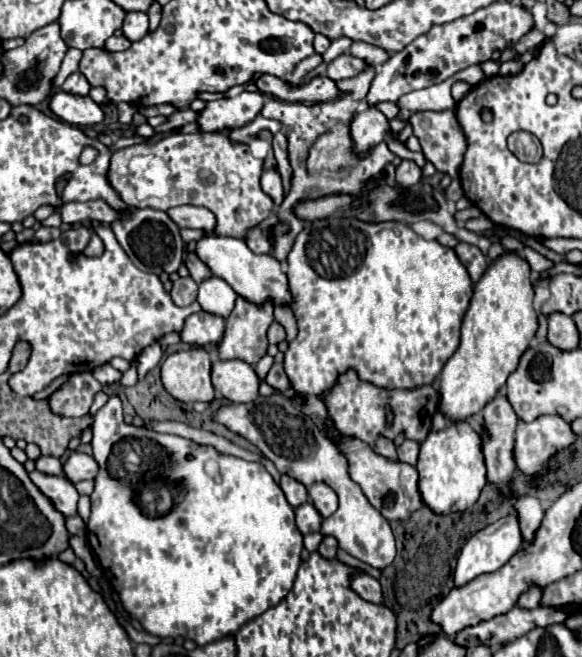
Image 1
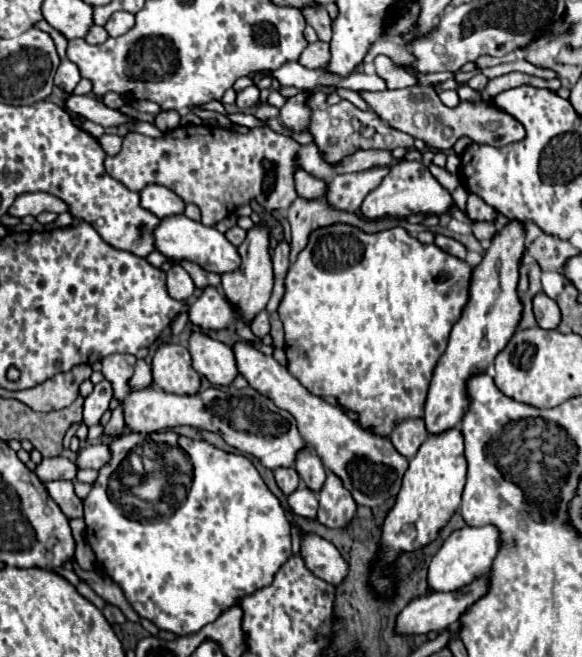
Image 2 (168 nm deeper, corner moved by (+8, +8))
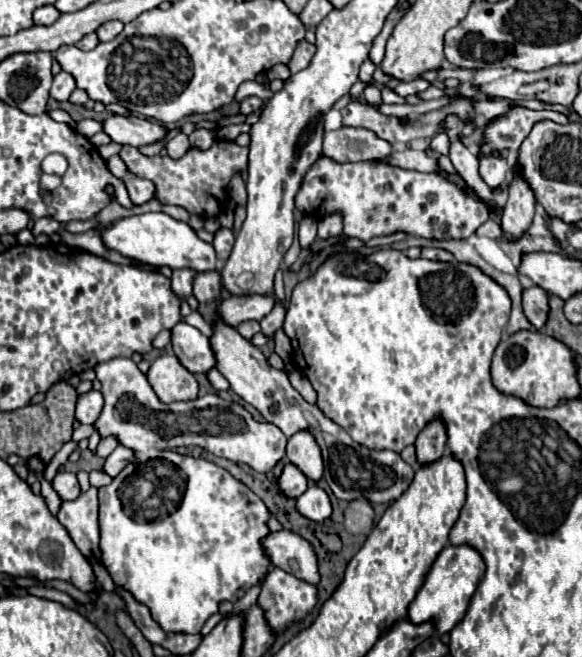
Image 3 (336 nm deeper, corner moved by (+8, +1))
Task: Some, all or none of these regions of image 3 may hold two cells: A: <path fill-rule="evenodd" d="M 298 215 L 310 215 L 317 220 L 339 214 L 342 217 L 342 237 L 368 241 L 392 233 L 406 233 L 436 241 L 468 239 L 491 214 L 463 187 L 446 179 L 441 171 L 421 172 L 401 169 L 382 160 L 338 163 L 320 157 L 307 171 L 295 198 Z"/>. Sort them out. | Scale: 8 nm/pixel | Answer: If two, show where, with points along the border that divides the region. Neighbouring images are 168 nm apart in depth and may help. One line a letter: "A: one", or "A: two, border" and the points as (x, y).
A: one

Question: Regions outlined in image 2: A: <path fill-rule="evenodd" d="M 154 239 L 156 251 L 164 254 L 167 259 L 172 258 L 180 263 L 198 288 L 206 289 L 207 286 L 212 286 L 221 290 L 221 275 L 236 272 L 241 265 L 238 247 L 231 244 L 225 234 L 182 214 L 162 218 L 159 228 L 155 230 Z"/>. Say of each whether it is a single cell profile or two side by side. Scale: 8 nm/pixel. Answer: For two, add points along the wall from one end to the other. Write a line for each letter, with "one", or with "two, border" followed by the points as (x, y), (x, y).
A: two, border (180, 262), (182, 259), (190, 259), (201, 267), (220, 275)

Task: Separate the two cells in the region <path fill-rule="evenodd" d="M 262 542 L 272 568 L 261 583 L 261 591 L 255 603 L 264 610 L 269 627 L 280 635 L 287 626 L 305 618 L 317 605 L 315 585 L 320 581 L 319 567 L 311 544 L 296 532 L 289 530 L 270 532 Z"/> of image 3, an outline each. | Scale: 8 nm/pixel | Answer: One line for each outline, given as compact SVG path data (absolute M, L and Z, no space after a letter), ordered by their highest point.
M280 530L268 533L262 542L272 568L287 571L312 586L319 583L316 554L307 539L303 539L296 532Z
M270 568L261 583L256 602L264 610L269 627L280 635L317 605L317 590L310 583L279 568Z

